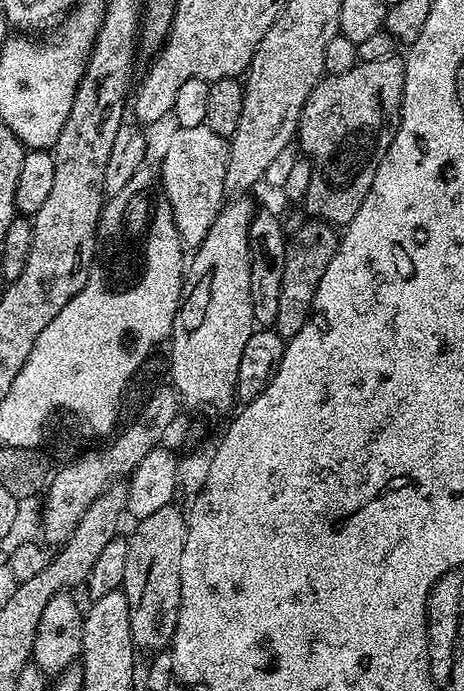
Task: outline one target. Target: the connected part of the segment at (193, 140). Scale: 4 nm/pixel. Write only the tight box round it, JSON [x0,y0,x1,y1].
[158,123,229,250]

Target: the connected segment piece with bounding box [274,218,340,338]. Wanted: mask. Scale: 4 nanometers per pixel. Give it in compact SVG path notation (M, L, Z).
M315 218L307 221L296 233L291 233L285 250L282 284L278 295L278 314L274 330L282 337L291 338L306 326L312 316L314 298L318 294L318 282L322 282L322 274L326 274L326 266L330 266L330 258L340 245L340 236L333 225Z

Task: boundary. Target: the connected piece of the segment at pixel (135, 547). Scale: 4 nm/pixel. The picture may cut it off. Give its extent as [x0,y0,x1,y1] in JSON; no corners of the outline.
[122,506,188,653]

